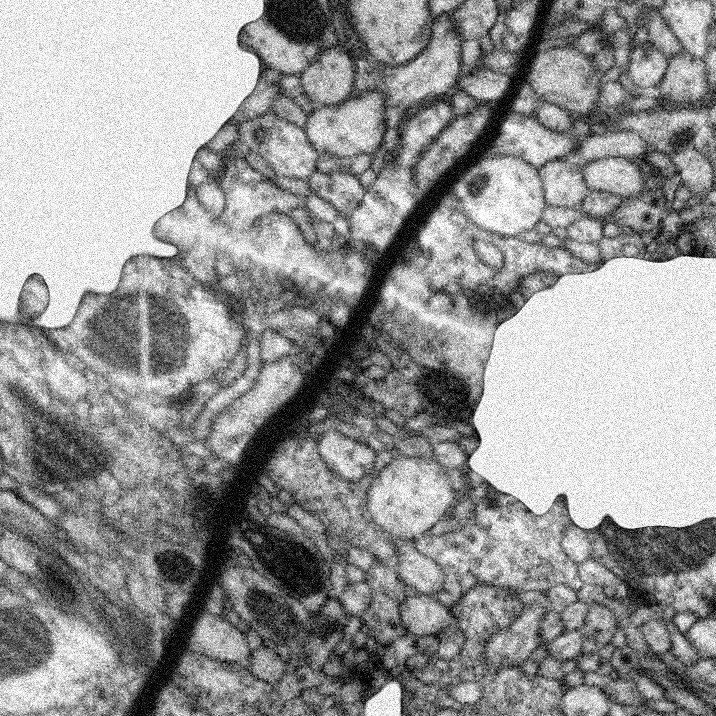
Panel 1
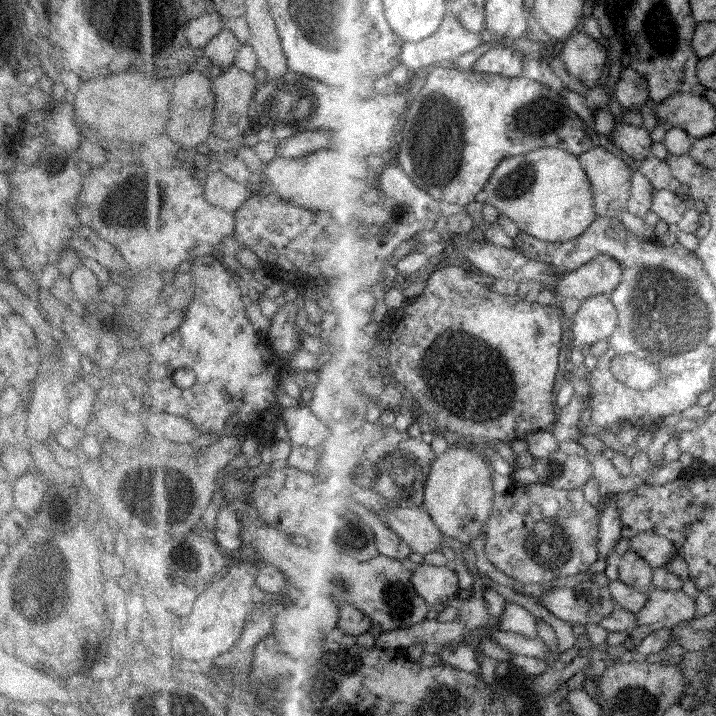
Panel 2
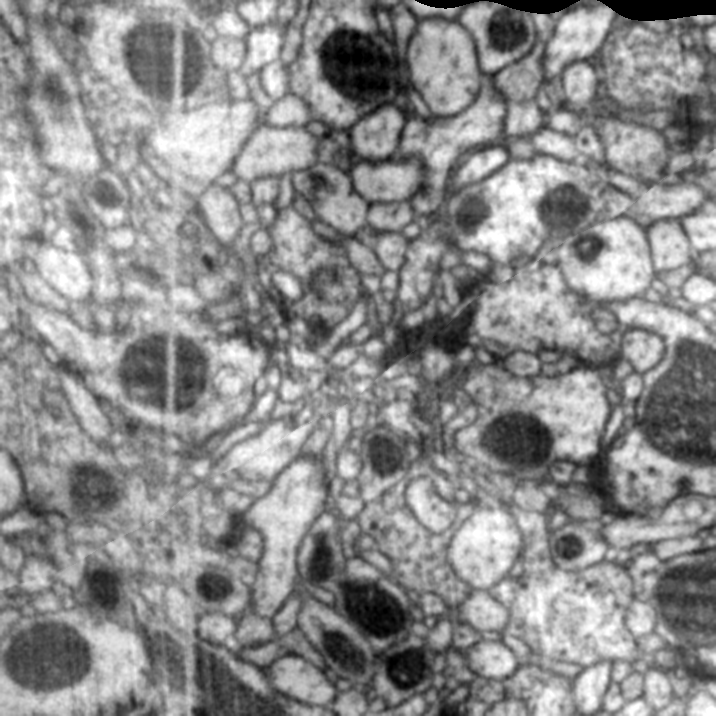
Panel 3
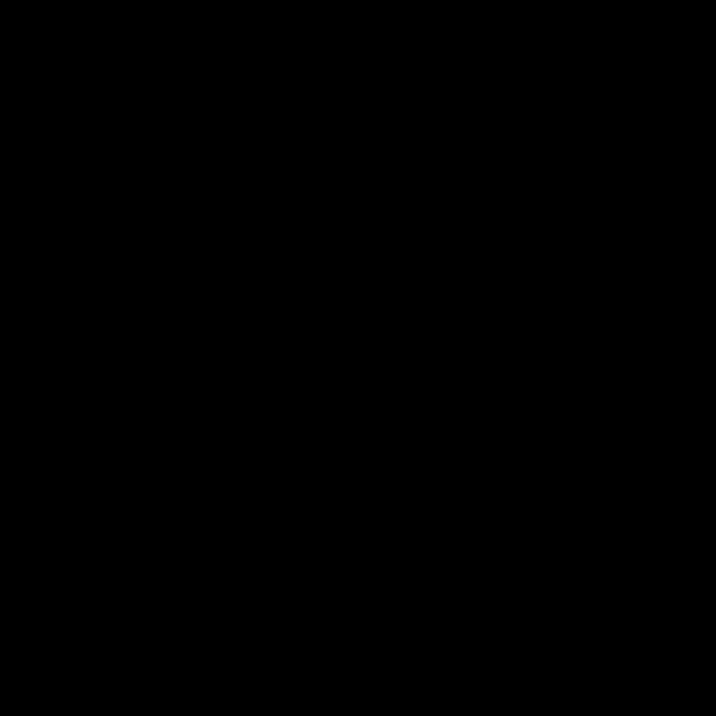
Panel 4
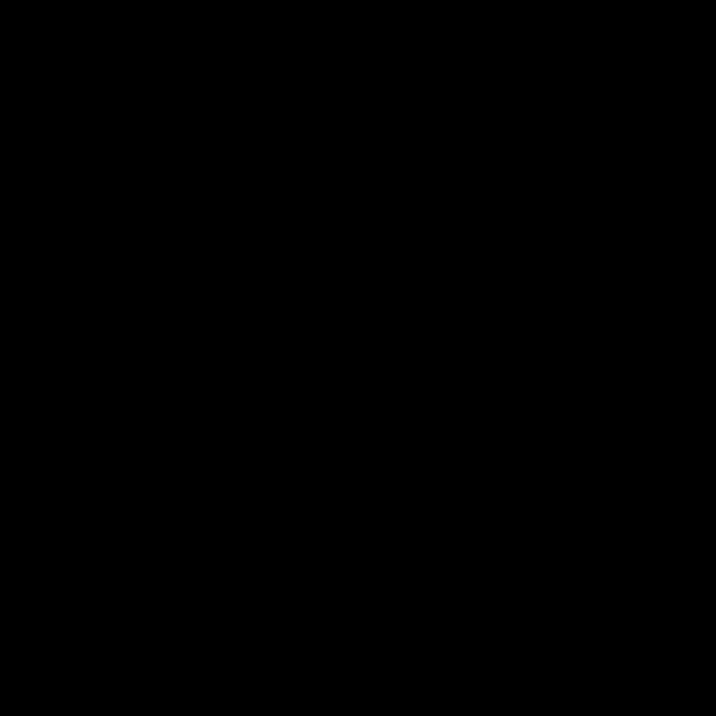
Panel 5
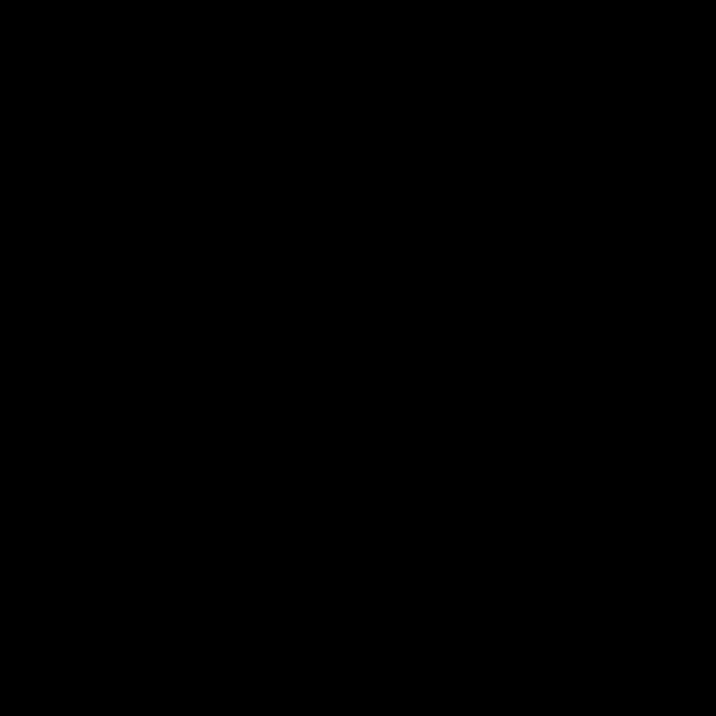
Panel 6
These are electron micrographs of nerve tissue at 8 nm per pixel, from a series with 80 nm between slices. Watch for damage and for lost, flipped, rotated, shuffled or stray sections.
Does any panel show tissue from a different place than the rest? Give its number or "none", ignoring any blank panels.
none

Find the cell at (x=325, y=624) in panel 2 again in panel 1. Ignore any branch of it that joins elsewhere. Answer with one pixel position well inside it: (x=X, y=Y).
(x=206, y=635)

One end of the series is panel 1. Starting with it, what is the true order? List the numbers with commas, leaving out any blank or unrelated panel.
1, 3, 2

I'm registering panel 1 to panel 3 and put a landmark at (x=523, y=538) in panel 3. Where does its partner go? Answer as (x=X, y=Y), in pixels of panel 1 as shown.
(x=449, y=494)

